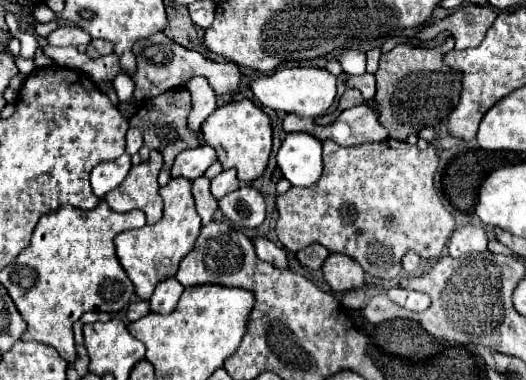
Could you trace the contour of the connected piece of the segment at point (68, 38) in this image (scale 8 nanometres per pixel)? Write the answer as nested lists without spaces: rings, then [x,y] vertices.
[[[58,27],[46,37],[48,45],[58,45],[58,47],[78,47],[80,43],[90,43],[92,39],[88,33],[84,33],[80,27]]]

